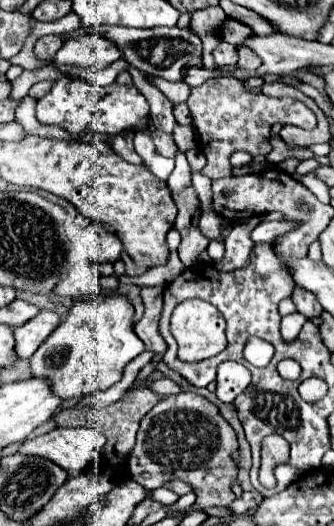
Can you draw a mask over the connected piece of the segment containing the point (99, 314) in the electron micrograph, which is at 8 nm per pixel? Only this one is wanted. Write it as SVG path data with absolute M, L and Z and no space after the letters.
M121 295L105 297L103 301L75 303L71 307L71 311L63 317L61 325L47 337L47 341L31 357L31 375L49 379L53 393L61 401L67 401L67 399L73 399L73 397L87 397L87 395L107 391L111 385L115 385L121 379L123 367L131 359L135 359L137 355L141 355L145 351L145 345L133 333L131 317L133 317L133 307L127 301L127 297L121 297Z

